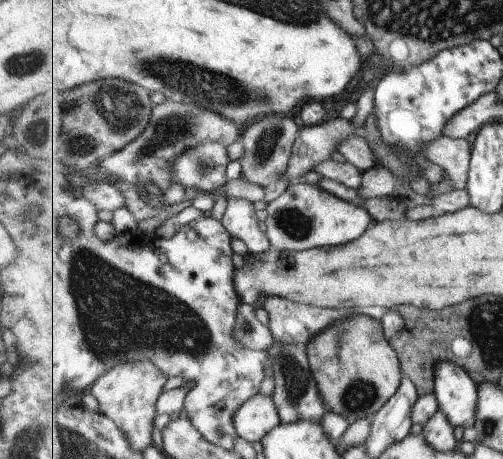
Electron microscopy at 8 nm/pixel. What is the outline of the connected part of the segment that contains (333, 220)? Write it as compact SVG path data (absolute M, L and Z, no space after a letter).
M304 180L288 185L277 199L267 205L266 210L266 233L274 248L285 251L352 243L365 234L374 219L365 206L358 206Z

